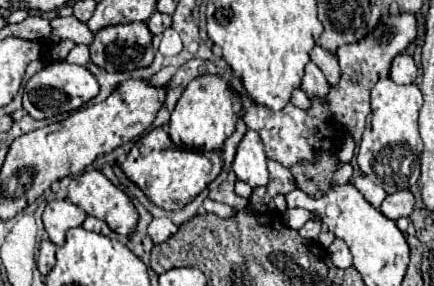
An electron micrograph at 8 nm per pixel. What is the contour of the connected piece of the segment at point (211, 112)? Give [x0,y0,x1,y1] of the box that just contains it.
[170,76,242,152]

